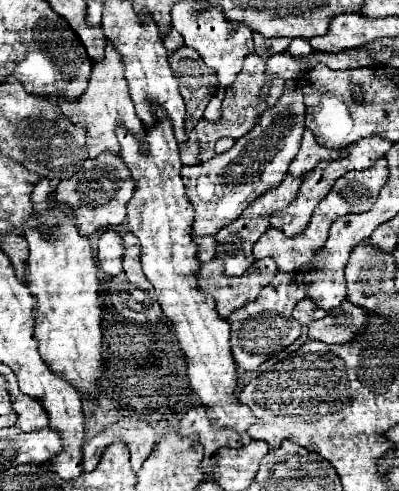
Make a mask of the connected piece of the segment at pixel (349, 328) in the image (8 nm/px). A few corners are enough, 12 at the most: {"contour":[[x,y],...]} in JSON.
{"contour":[[343,301],[307,335],[323,343],[347,343],[365,327],[367,311]]}

